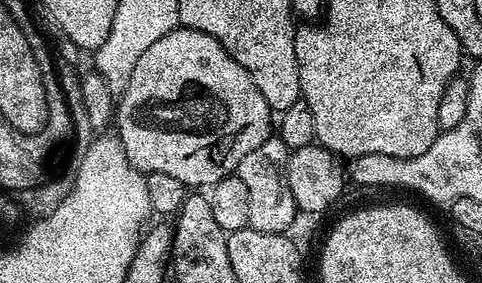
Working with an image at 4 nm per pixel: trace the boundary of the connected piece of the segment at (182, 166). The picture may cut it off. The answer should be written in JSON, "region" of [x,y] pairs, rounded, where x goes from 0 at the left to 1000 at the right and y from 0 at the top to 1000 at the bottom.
{"region":[[[369,92],[353,120],[328,134],[328,148],[320,148],[320,163],[311,163],[311,177],[303,177],[303,191],[286,205],[278,233],[278,261],[270,261],[270,304],[261,304],[261,318],[245,343],[245,364],[239,371],[237,452],[261,530],[261,558],[284,601],[301,615],[311,608],[355,615],[392,668],[415,671],[421,668],[415,664],[421,650],[438,657],[461,629],[483,618],[490,590],[502,572],[502,558],[510,558],[519,530],[535,530],[535,516],[544,516],[544,502],[552,502],[558,481],[566,477],[568,399],[564,378],[552,360],[552,346],[544,346],[535,304],[527,304],[519,261],[510,261],[510,247],[502,247],[502,233],[494,233],[494,219],[477,205],[477,191],[469,191],[469,177],[450,141],[436,134],[436,120],[419,120],[400,99]]]}

